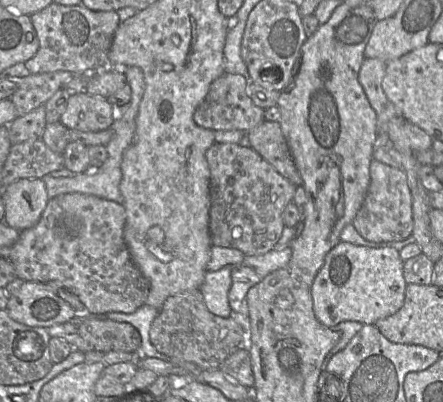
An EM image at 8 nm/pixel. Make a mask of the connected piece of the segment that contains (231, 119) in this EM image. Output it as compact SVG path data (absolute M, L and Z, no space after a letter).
M225 72L215 79L193 114L194 122L211 130L249 131L263 122L264 109L254 104L247 94L247 80L240 74Z

